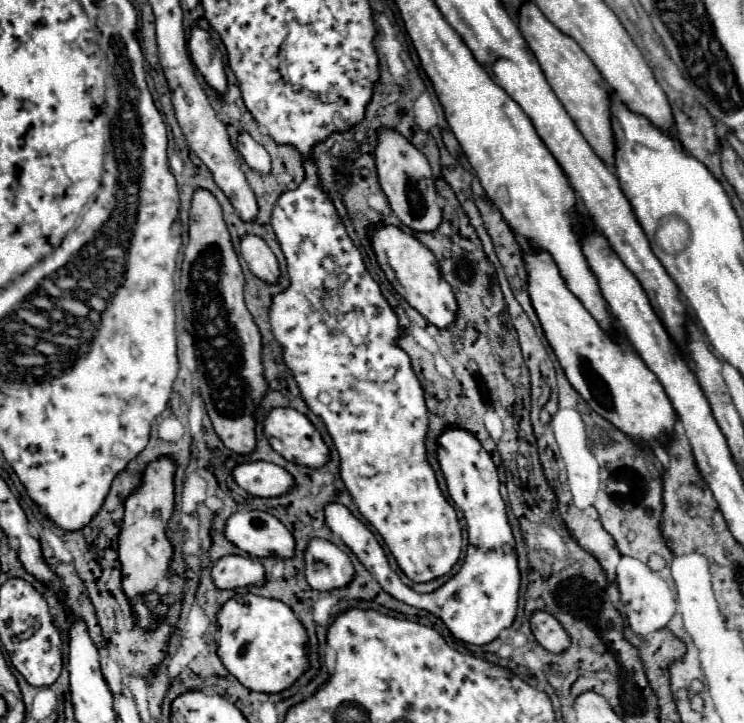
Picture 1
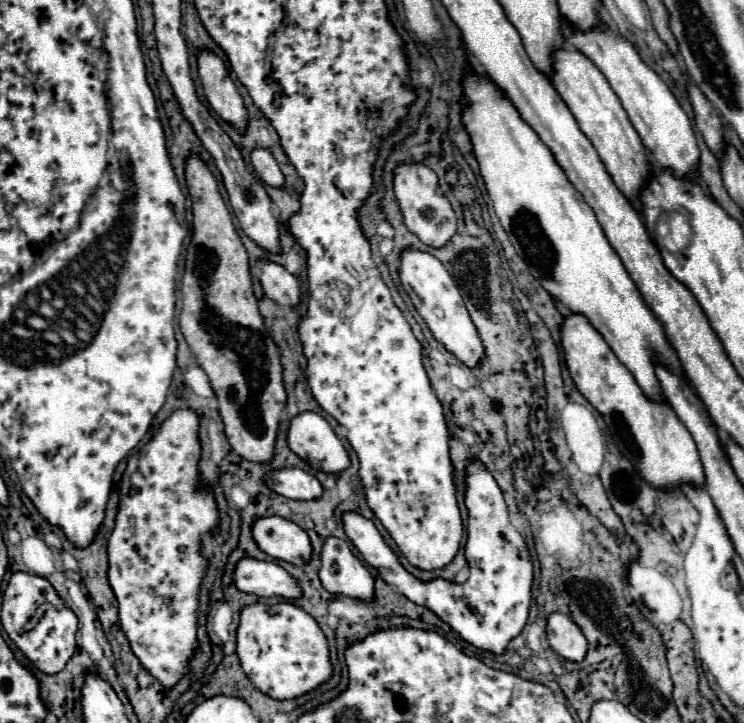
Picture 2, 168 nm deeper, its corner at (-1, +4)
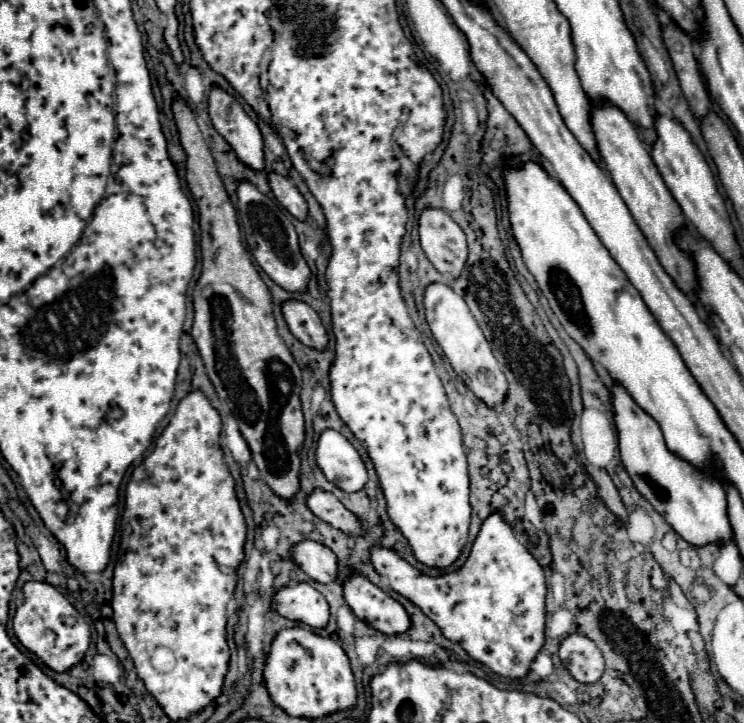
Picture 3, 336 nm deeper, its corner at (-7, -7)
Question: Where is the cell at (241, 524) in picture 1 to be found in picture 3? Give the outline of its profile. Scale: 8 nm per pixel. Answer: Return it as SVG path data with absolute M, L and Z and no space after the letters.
M302 540L294 544L290 548L290 556L294 564L316 582L330 584L338 574L336 554L324 544L316 544L314 540Z

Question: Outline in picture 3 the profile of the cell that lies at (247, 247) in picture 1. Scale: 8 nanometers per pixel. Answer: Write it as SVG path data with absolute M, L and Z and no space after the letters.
M290 298L282 302L282 316L290 328L290 332L310 348L324 348L328 344L326 330L320 322L320 316L312 306L302 300Z

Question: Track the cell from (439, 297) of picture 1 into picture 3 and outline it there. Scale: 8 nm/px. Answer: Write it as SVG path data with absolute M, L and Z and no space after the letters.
M432 282L424 288L424 314L426 314L426 322L432 330L434 340L440 344L444 356L448 358L448 362L452 364L454 372L466 382L466 386L488 406L496 406L504 400L506 390L508 390L508 382L504 372L500 370L488 340L484 338L480 326L476 324L470 308L464 304L464 298L458 296L456 292L452 292L450 286L442 284L442 282Z

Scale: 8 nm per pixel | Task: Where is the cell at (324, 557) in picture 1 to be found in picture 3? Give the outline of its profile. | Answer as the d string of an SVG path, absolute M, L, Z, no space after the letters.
M352 572L342 588L346 604L362 622L384 634L402 634L408 630L410 618L406 610L366 576L356 576L356 572Z

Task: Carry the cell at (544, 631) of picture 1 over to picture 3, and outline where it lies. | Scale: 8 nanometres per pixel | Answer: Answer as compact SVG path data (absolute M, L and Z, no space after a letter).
M570 634L560 642L558 656L566 670L584 684L596 682L604 672L604 658L598 646L582 636L582 634Z

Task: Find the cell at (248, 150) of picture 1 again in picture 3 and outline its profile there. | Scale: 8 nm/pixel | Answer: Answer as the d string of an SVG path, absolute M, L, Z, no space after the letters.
M268 172L268 184L278 198L278 202L298 220L306 218L306 200L294 186L294 182L288 176L282 176L278 172Z

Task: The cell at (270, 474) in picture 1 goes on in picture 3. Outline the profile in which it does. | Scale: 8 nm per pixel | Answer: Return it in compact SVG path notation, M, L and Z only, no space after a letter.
M312 490L306 498L308 508L312 510L314 516L318 516L320 520L332 524L334 528L346 532L346 534L362 534L362 526L360 522L354 518L354 514L350 514L342 502L326 490Z

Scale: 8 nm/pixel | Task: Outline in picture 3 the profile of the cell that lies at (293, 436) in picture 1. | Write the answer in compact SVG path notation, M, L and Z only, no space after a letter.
M324 430L320 434L316 464L324 476L344 492L358 492L368 480L358 450L336 430Z

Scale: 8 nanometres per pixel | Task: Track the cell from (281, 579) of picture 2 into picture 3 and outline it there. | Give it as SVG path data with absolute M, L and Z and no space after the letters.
M304 582L280 588L272 596L272 610L312 628L324 628L328 624L328 604L324 596Z

